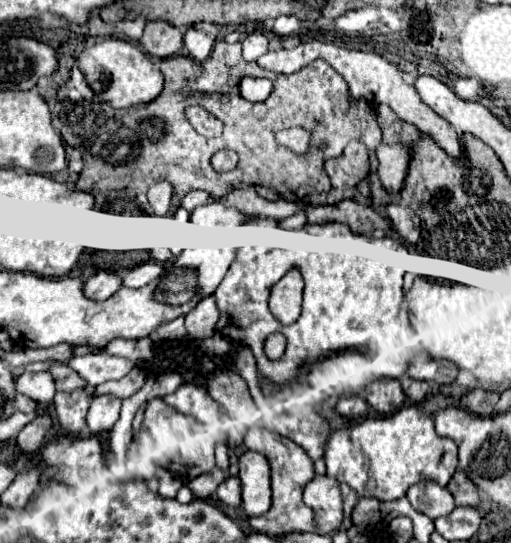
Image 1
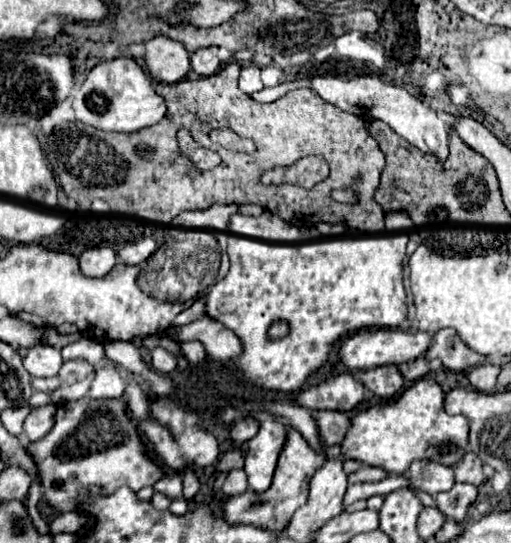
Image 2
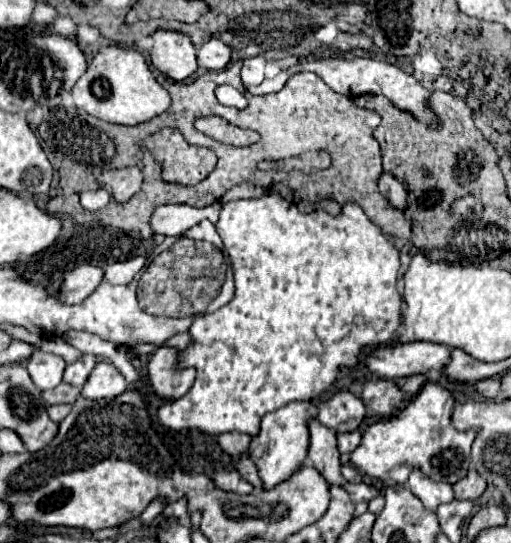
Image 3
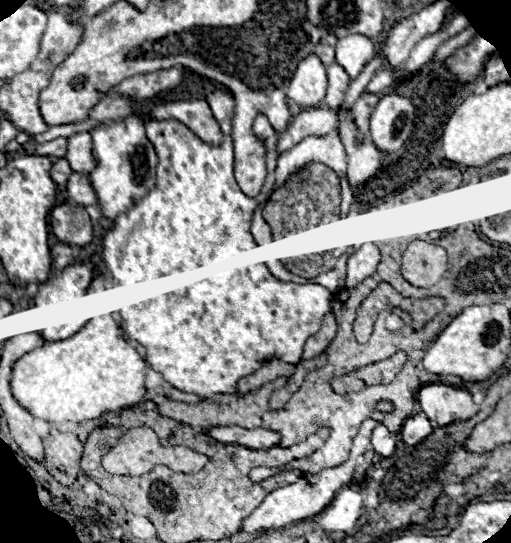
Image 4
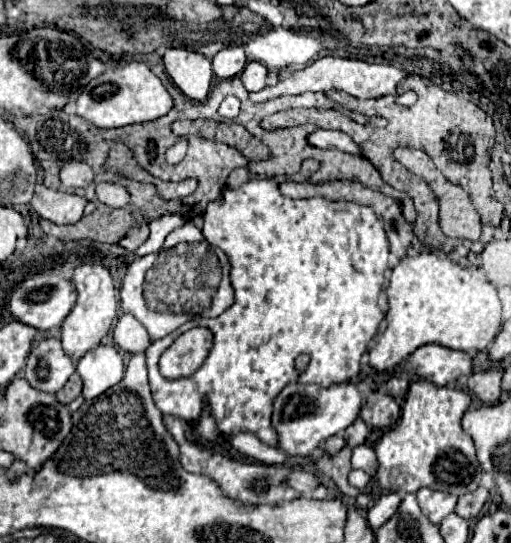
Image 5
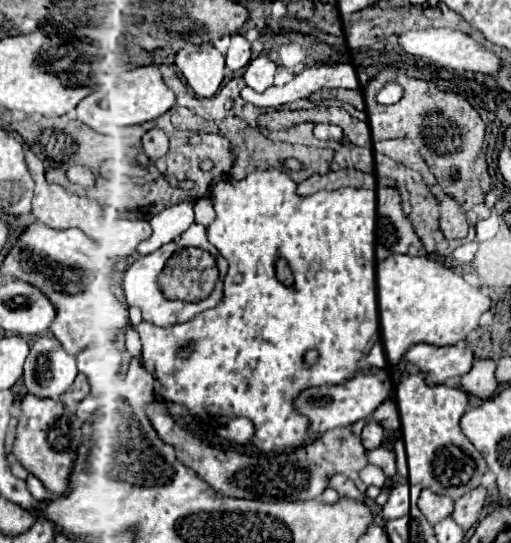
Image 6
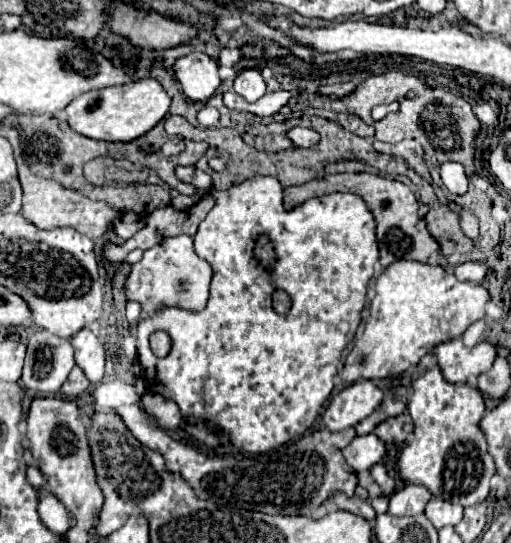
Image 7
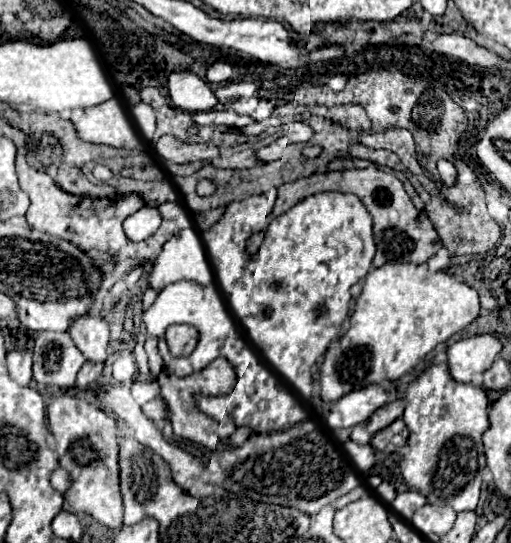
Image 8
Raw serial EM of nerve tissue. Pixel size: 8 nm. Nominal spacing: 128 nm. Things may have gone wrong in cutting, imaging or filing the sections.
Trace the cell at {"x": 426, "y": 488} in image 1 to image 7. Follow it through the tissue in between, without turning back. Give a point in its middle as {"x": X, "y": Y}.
{"x": 440, "y": 514}

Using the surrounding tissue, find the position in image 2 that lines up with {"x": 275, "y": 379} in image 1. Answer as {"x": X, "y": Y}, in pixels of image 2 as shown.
{"x": 280, "y": 358}

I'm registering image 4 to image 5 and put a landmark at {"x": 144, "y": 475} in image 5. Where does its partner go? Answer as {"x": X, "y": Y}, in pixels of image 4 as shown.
{"x": 213, "y": 27}

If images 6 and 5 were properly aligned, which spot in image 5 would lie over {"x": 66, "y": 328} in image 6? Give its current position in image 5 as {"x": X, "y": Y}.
{"x": 63, "y": 324}

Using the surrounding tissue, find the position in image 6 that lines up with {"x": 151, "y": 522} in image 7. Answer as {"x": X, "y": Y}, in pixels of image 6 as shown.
{"x": 156, "y": 517}

